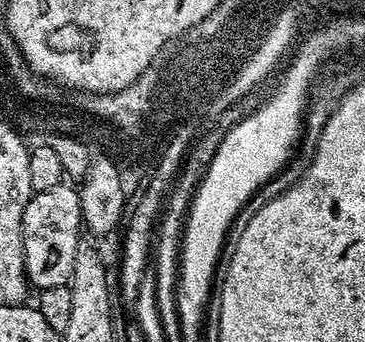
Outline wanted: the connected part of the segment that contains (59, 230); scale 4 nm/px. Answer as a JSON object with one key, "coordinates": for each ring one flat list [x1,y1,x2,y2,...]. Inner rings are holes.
{"coordinates":[[63,184,31,193,24,208,22,221,24,268,27,283,35,291,67,285,74,271,78,244,84,234,84,223,79,191,75,187,73,190,69,185]]}

